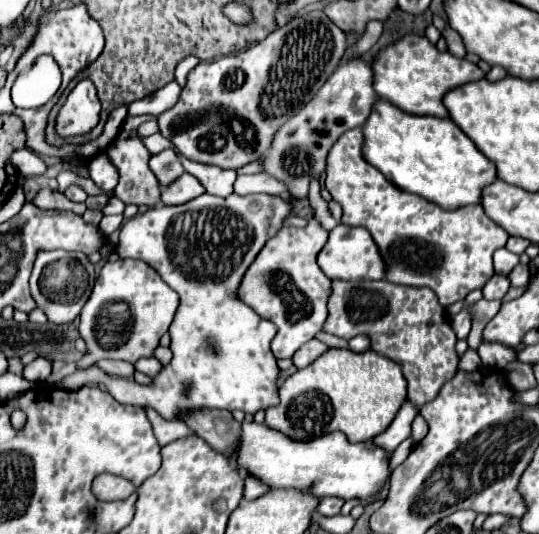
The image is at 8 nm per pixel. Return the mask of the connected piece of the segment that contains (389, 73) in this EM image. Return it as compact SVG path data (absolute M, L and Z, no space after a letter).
M406 34L394 44L382 48L372 62L374 90L380 98L396 104L404 112L418 116L438 116L448 118L448 110L442 104L442 96L466 82L484 78L484 72L468 62L466 58L456 58L450 52L438 52L438 48L426 38L416 34Z

